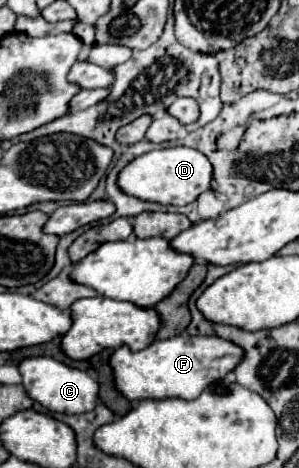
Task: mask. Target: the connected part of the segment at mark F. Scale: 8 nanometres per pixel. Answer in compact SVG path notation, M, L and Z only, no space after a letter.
M181 333L165 341L153 341L143 351L131 351L129 347L119 347L109 365L115 373L117 389L129 399L165 399L165 397L181 397L195 399L207 385L217 379L223 379L229 371L233 371L245 357L245 351L233 341L225 341L217 335L189 335Z

